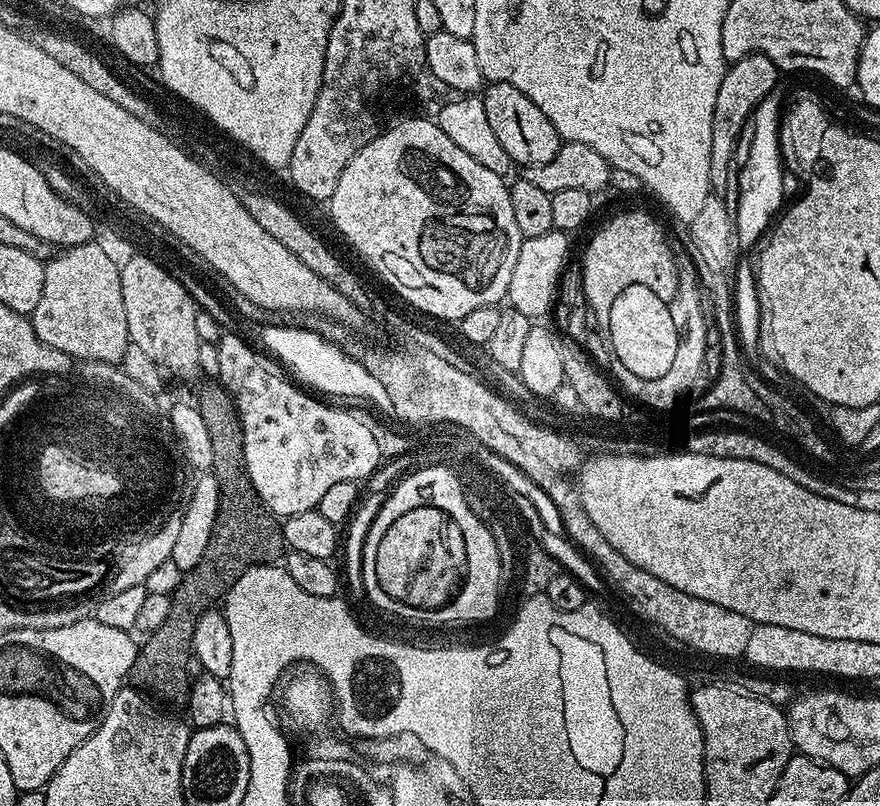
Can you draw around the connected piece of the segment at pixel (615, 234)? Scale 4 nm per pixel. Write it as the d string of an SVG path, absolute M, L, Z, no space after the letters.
M620 212L613 220L606 221L585 246L582 267L588 301L604 326L606 318L610 318L610 302L618 296L618 290L629 290L632 284L646 284L664 300L682 291L676 256L659 222L648 212Z

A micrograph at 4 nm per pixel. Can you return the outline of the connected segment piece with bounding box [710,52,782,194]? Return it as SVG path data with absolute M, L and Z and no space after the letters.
M751 52L749 56L743 56L740 60L731 61L724 69L722 86L718 86L718 102L714 102L714 126L710 130L710 186L712 192L724 194L728 188L728 175L732 172L732 159L736 156L736 143L740 135L745 135L746 125L751 121L756 107L766 98L766 94L777 91L781 69L770 58L766 58L760 52Z

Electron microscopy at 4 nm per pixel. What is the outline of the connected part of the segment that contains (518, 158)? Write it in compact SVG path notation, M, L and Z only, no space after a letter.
M510 82L489 83L483 89L480 101L482 106L486 106L486 118L498 143L505 148L506 154L510 154L513 165L524 168L538 166L542 162L550 162L550 158L560 153L562 141L550 118L546 118L546 114L542 114L526 94L522 94L522 90L510 86Z

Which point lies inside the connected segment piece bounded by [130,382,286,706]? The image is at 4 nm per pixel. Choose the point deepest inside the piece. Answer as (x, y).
(246, 535)

